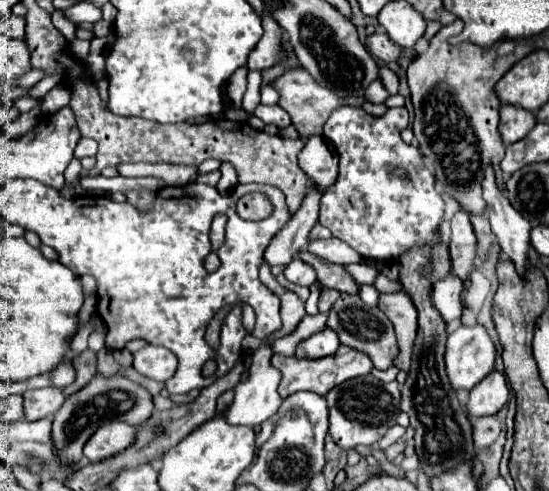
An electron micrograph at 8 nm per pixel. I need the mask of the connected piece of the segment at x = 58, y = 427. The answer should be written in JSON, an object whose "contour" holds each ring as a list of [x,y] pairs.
{"contour":[[[98,372],[80,392],[68,396],[60,412],[54,414],[52,440],[54,440],[56,454],[64,462],[76,464],[82,458],[84,444],[90,440],[90,436],[94,434],[98,426],[106,422],[114,422],[114,420],[122,420],[122,422],[138,426],[146,422],[146,418],[150,418],[152,410],[154,410],[154,402],[152,402],[150,392],[144,386],[140,386],[138,382],[132,382],[120,372],[112,376],[104,376]]]}

